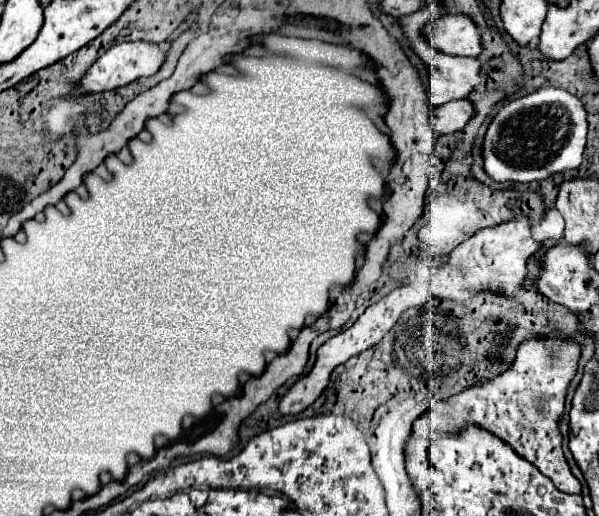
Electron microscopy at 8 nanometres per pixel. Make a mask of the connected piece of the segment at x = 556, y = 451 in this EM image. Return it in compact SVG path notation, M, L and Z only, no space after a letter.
M524 339L518 345L518 357L510 365L510 371L498 375L498 379L466 387L466 391L450 398L447 429L443 429L443 433L458 433L460 425L478 423L510 443L516 453L550 477L560 491L582 493L582 485L572 475L562 453L560 433L566 391L578 371L580 355L582 345L578 341L562 343L562 339Z

